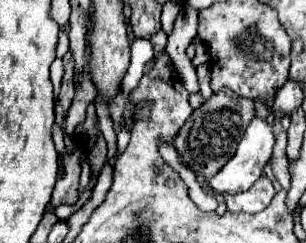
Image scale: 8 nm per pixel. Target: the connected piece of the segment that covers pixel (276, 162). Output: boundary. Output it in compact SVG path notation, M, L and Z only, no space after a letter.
M283 131L283 139L279 139L275 143L275 149L273 149L273 157L269 161L271 165L271 171L275 175L275 179L283 185L283 189L287 191L289 189L289 161L287 161L287 155L285 155L285 143L287 143L287 137L285 137L285 131Z

